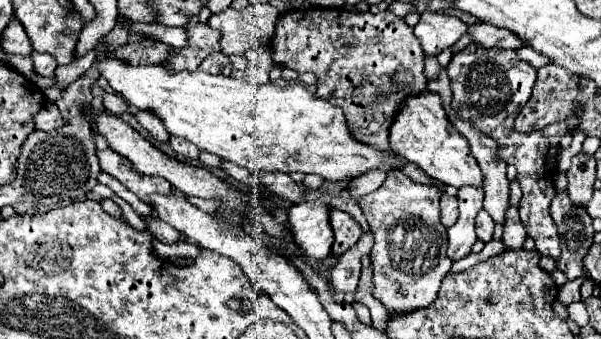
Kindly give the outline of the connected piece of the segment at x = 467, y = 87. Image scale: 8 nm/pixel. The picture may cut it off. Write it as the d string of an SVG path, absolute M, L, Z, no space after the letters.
M467 45L463 51L455 53L453 59L449 61L447 65L447 73L449 73L449 79L451 79L451 89L453 89L453 109L455 113L463 119L463 121L469 121L471 125L475 125L479 131L483 131L485 135L489 137L495 137L495 141L499 143L499 157L509 163L509 165L515 165L517 167L517 181L521 185L521 191L523 191L523 199L521 199L521 207L519 207L519 213L521 213L521 223L525 225L525 231L527 235L535 241L535 249L545 255L545 257L551 257L551 259L557 259L559 253L561 253L561 247L559 247L559 233L557 233L557 227L551 219L551 213L549 213L549 205L551 205L551 199L555 197L555 177L557 177L557 155L559 155L559 139L569 133L573 129L573 125L577 125L579 117L569 117L567 121L561 121L547 126L541 131L531 131L531 133L517 133L513 129L513 123L515 123L515 117L519 115L519 111L523 109L523 105L529 101L531 97L531 89L535 85L535 77L537 77L537 69L531 67L527 61L523 61L515 51L511 49L485 49L485 47L479 47L479 45Z

